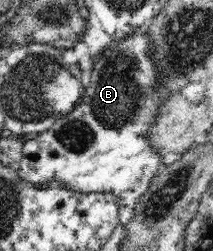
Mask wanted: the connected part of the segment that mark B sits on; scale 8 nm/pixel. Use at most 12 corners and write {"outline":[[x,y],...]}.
{"outline":[[135,30],[75,108],[23,138],[17,176],[112,193],[132,220],[162,163],[164,89]]}

